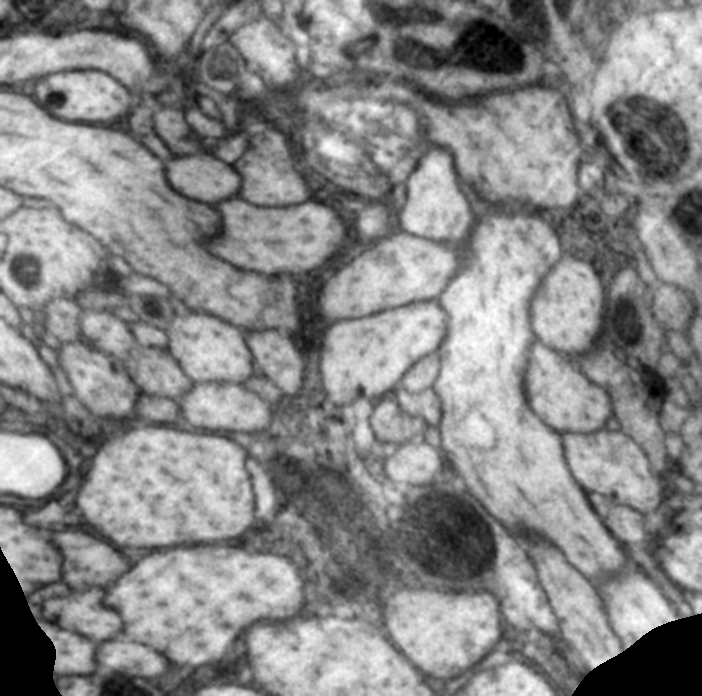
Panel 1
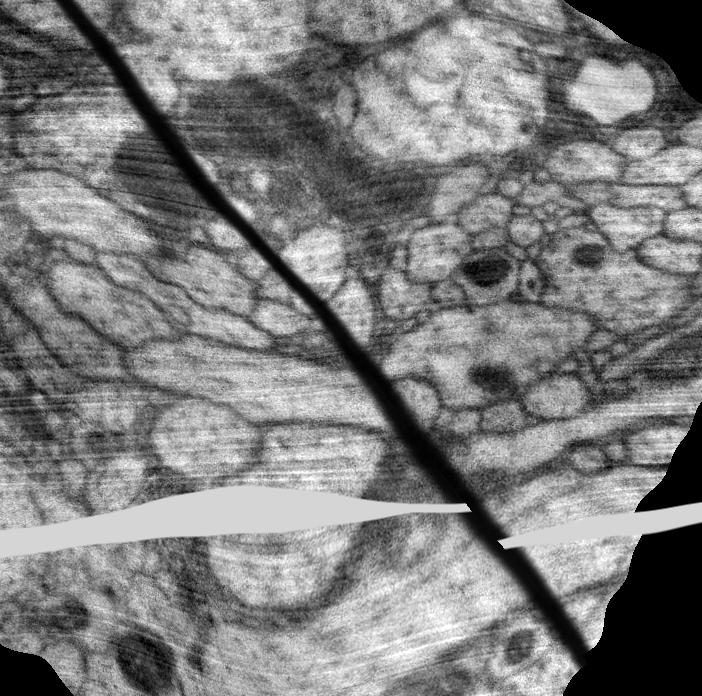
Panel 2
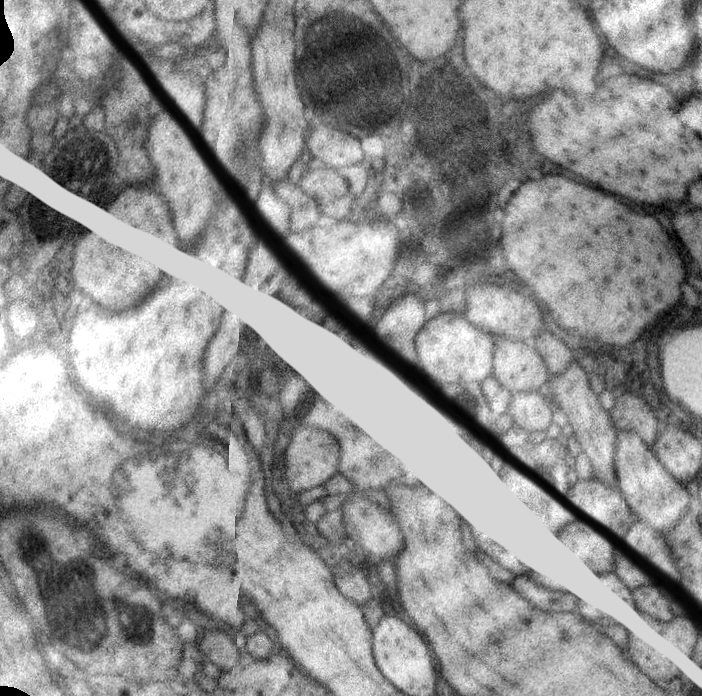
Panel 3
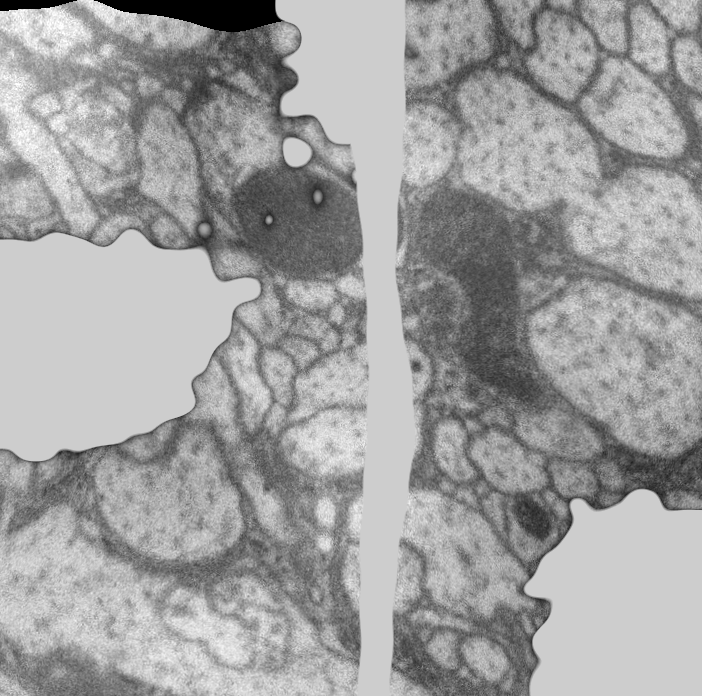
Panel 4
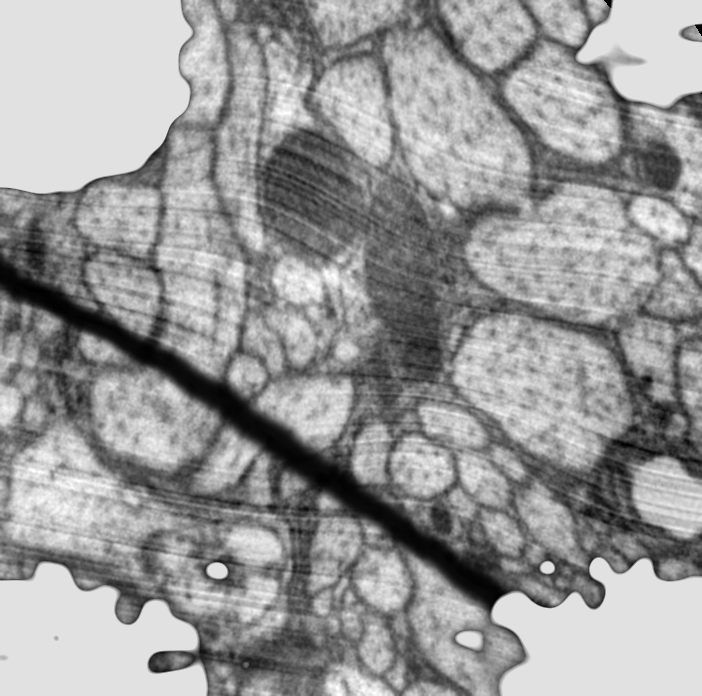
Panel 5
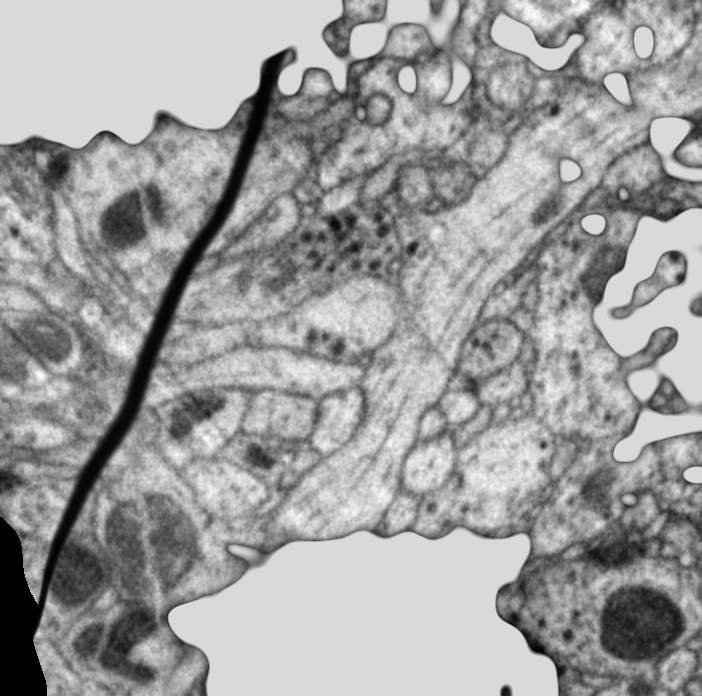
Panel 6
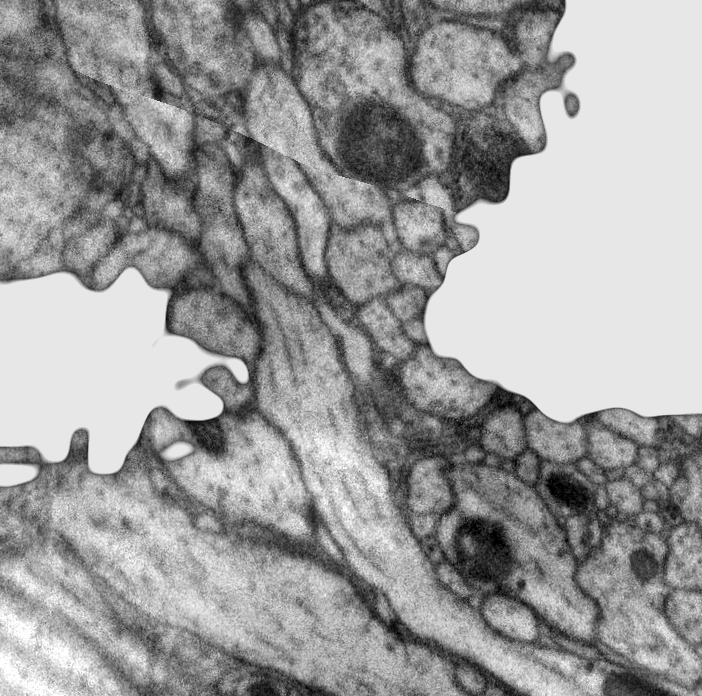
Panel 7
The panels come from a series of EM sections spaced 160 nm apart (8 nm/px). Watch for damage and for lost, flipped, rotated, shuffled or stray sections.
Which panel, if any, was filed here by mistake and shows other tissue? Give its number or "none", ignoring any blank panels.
6

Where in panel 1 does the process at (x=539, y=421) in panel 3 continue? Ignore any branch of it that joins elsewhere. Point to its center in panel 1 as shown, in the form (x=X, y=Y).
(x=108, y=333)

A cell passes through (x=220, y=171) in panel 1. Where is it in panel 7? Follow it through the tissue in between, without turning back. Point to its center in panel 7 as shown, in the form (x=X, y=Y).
(x=509, y=616)

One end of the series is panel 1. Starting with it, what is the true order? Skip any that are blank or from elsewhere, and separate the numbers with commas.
1, 5, 3, 4, 2, 7

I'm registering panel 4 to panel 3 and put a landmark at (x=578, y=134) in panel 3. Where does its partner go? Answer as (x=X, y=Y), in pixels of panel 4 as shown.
(x=589, y=226)

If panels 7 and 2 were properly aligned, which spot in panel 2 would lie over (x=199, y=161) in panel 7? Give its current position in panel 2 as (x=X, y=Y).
(x=60, y=328)

